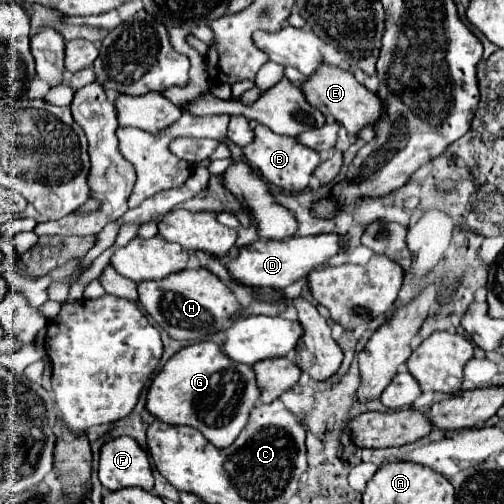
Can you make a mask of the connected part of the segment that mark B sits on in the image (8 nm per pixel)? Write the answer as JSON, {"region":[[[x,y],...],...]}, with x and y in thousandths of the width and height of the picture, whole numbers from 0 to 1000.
{"region":[[[510,248],[506,252],[506,272],[494,288],[482,292],[482,308],[494,319],[498,331],[506,331],[534,363],[577,379],[577,383],[593,383],[609,371],[613,351],[621,343],[621,335],[637,323],[633,304],[621,296],[601,292],[597,284],[585,280],[585,272],[569,272],[569,268],[546,268],[538,256],[530,256],[526,248]]]}

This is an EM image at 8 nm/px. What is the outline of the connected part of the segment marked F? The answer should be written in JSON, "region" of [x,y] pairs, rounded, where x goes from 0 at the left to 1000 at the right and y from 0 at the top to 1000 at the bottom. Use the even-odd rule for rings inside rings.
{"region":[[[232,867],[200,887],[196,954],[204,966],[232,974],[244,966],[304,970],[300,919],[292,899],[260,867]]]}

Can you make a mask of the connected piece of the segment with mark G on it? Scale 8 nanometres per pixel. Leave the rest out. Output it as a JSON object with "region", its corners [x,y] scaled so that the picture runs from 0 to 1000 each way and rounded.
{"region":[[[444,657],[421,673],[375,685],[347,700],[304,748],[292,776],[292,812],[304,827],[335,843],[375,843],[395,851],[423,883],[450,887],[490,839],[498,812],[514,796],[514,768],[498,724],[458,716],[442,700]]]}

